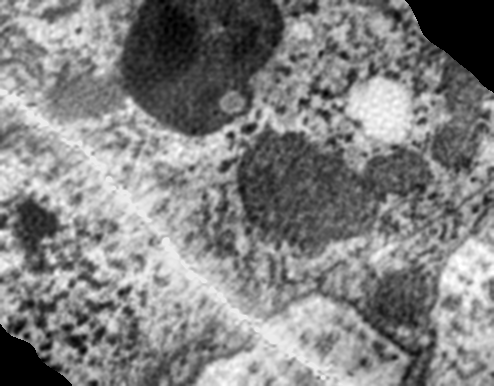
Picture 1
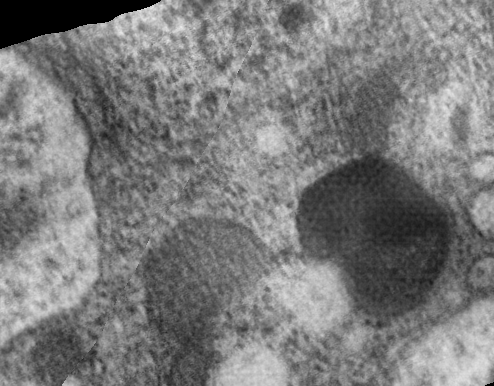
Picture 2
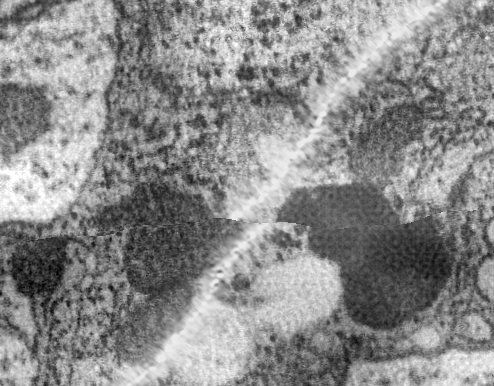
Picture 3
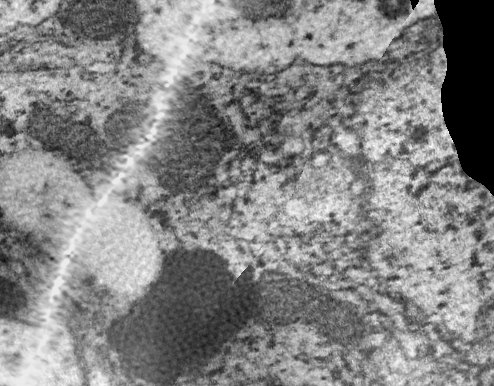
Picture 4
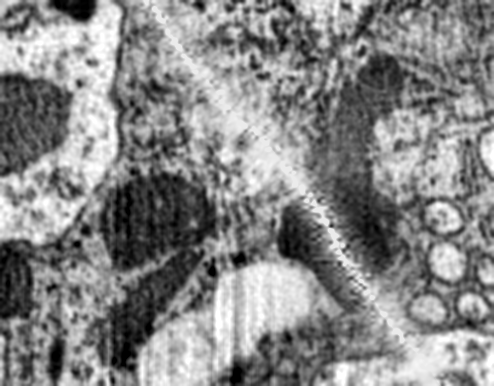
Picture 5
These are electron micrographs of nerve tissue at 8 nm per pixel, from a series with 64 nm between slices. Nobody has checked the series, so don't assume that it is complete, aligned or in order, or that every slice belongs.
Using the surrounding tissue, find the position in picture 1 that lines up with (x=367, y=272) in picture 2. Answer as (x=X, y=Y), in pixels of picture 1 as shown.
(x=235, y=45)

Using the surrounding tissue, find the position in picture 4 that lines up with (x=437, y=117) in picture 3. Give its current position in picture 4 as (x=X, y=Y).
(x=345, y=355)

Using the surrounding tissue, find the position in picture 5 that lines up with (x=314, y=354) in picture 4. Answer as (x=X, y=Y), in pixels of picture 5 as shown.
(x=404, y=128)

